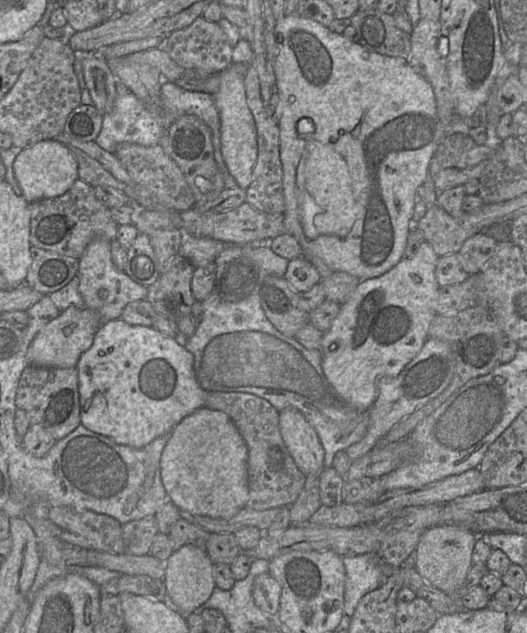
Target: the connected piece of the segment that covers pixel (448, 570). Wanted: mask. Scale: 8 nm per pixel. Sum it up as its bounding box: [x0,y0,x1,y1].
[415,524,478,594]

